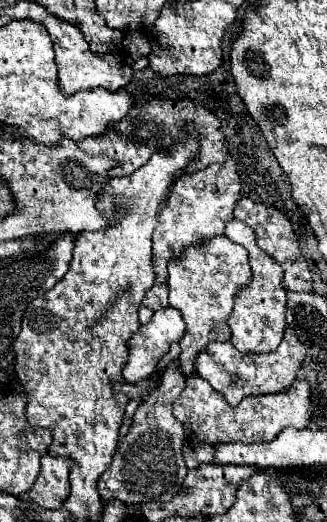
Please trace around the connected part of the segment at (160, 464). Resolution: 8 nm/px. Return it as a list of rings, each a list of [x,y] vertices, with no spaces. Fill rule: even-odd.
[[[179,359],[171,361],[161,375],[161,385],[137,407],[133,425],[125,439],[119,443],[109,471],[97,483],[103,503],[119,499],[125,505],[141,505],[143,501],[171,501],[187,477],[181,445],[185,439],[183,425],[173,417],[171,407],[179,393],[185,389],[185,375],[179,371]]]

